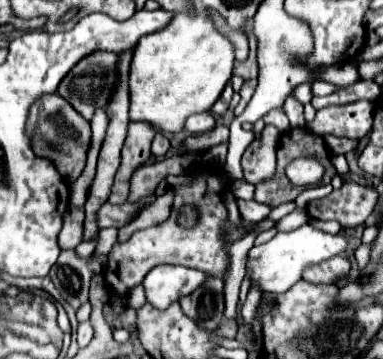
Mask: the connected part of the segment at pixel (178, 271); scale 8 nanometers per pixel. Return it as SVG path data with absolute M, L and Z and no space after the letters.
M158 265L142 281L146 289L146 299L156 309L166 309L170 303L178 301L182 295L190 295L202 285L206 273L188 269L182 265Z

